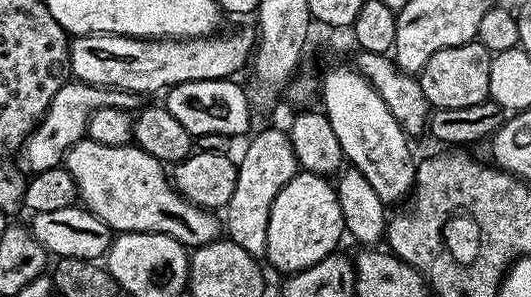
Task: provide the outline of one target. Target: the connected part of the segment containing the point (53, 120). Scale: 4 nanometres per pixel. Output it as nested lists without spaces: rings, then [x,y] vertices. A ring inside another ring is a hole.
[[[69,80],[67,85],[54,95],[48,110],[40,120],[34,132],[24,140],[19,150],[19,168],[25,174],[33,175],[46,171],[48,168],[59,166],[67,157],[70,147],[74,143],[85,140],[88,132],[88,120],[94,111],[99,109],[122,109],[136,111],[141,108],[142,97],[139,93],[127,93],[121,89],[103,89],[97,85],[88,85],[85,81]]]

